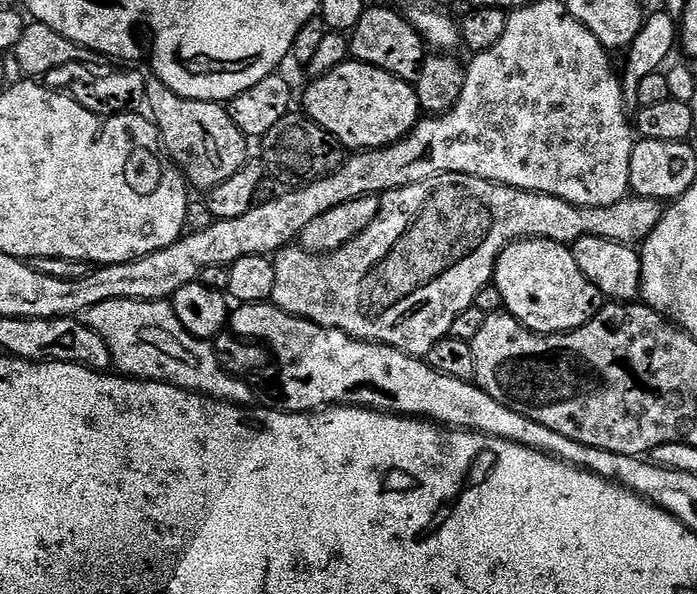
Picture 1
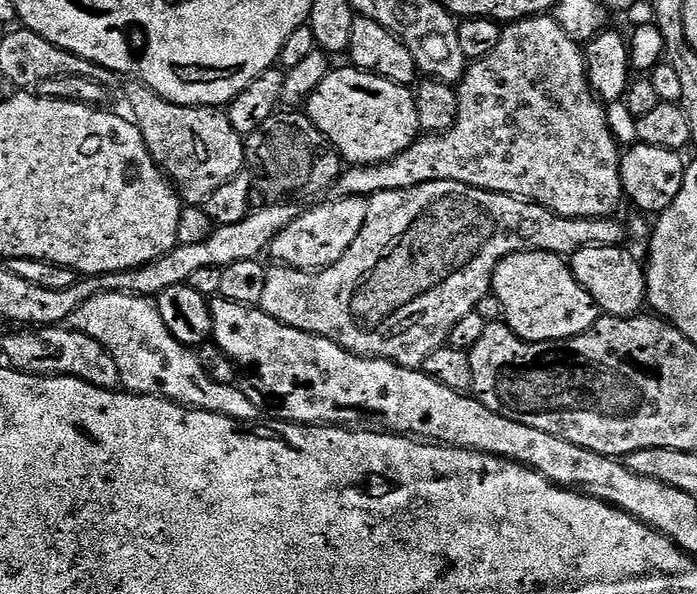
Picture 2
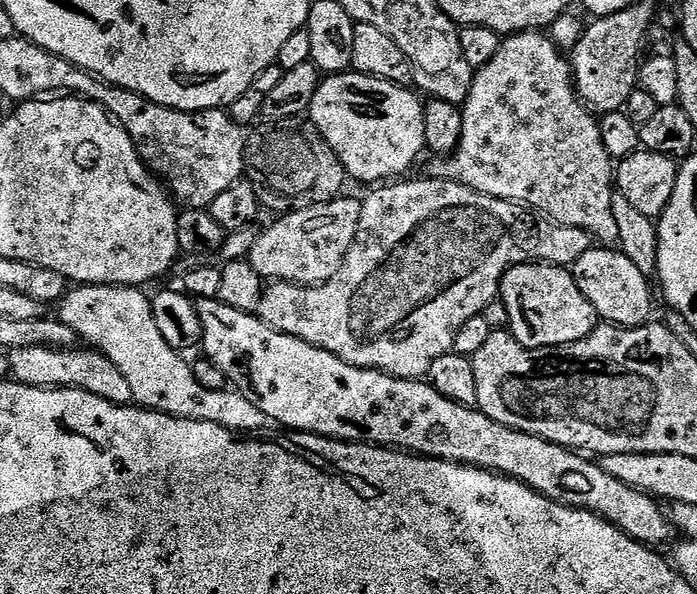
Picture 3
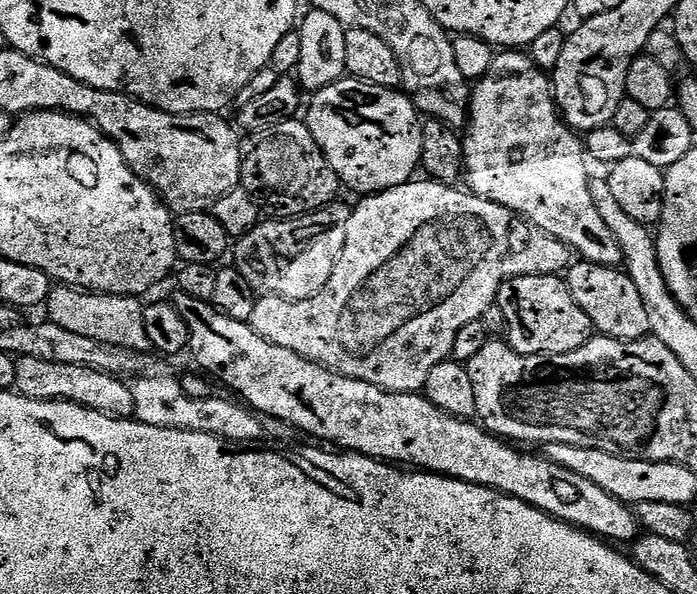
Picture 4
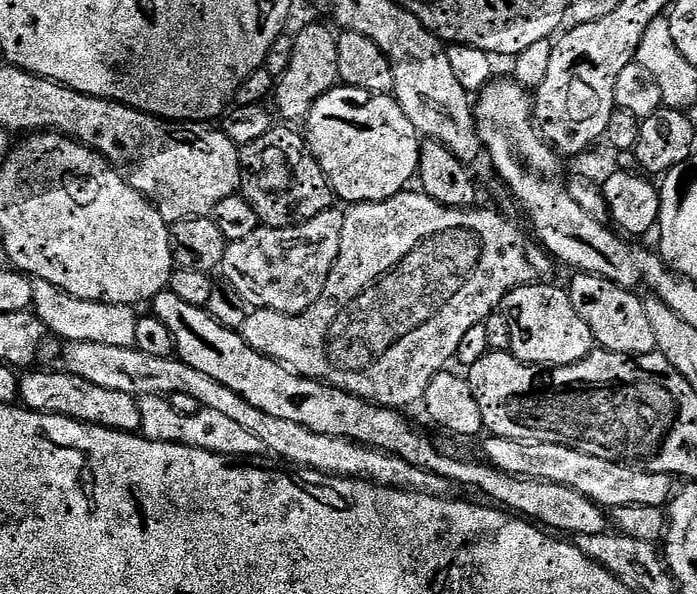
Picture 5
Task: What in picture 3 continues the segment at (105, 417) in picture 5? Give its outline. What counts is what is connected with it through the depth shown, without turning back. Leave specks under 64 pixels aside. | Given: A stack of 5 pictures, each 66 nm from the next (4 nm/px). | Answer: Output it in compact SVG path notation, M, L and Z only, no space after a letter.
M44 344L7 349L11 375L21 384L39 388L81 388L115 404L132 404L134 393L130 382L122 378L122 370L110 362L103 352L88 346L75 348L47 348Z

